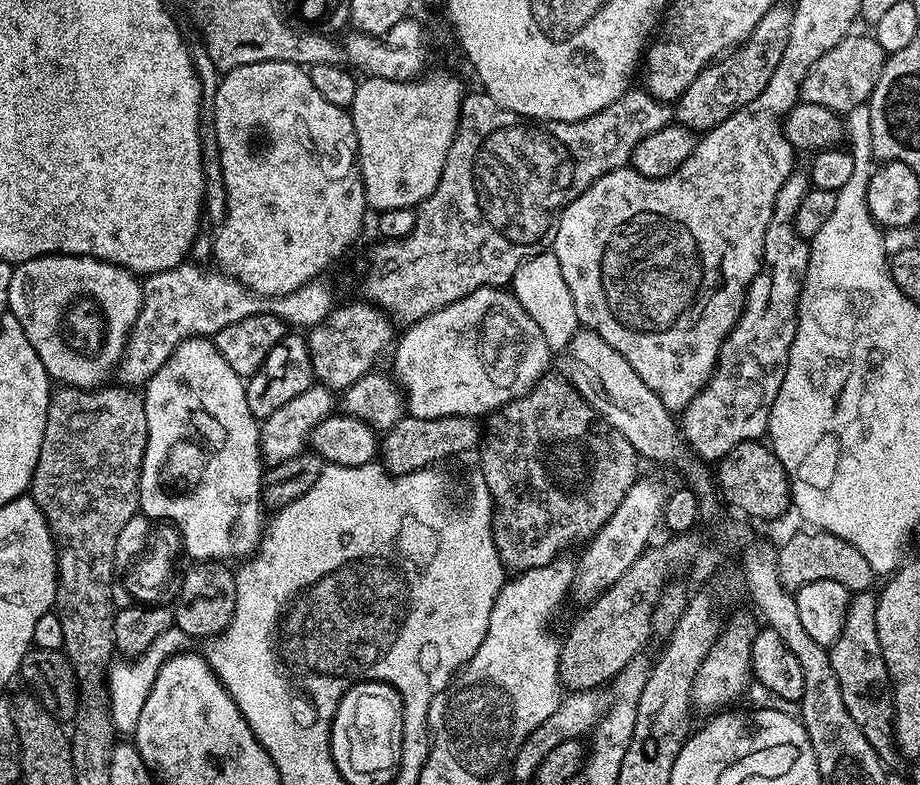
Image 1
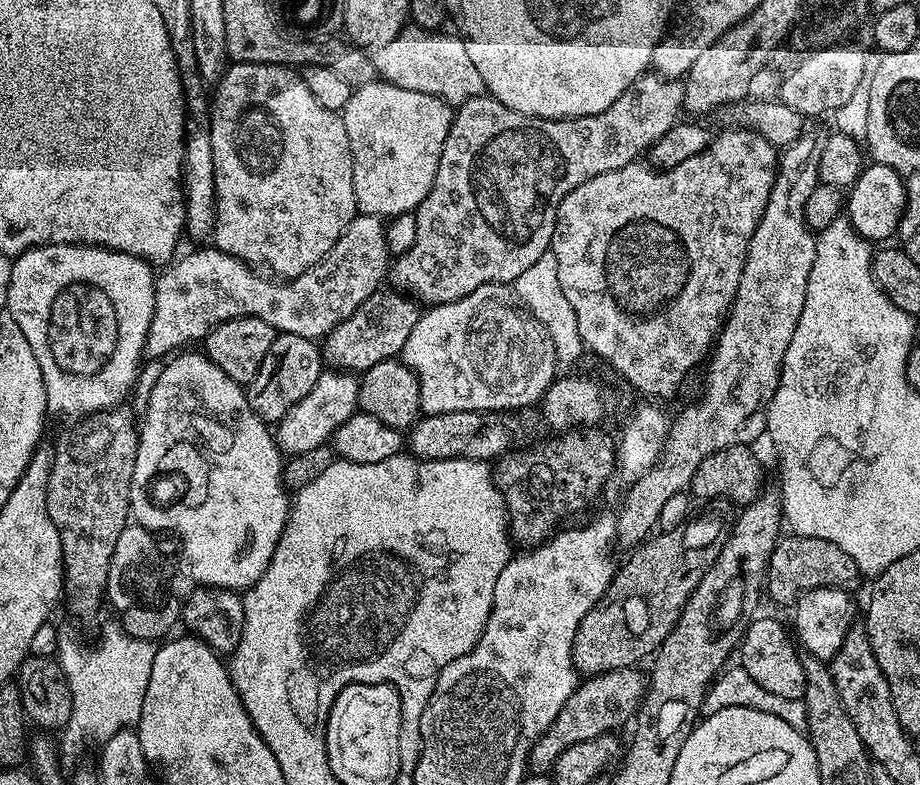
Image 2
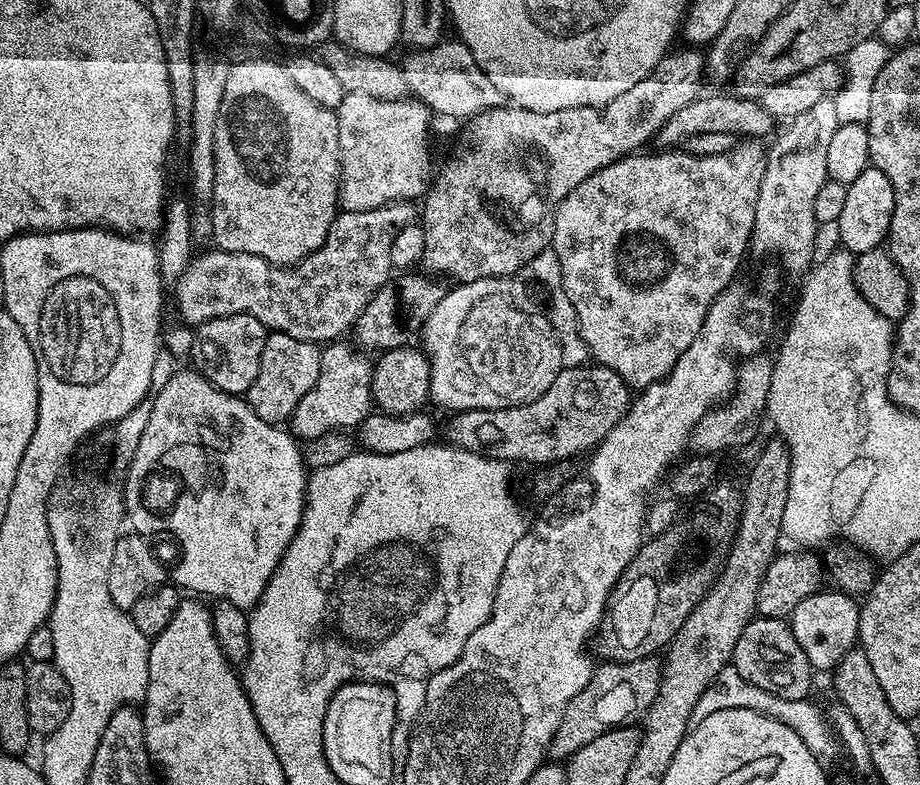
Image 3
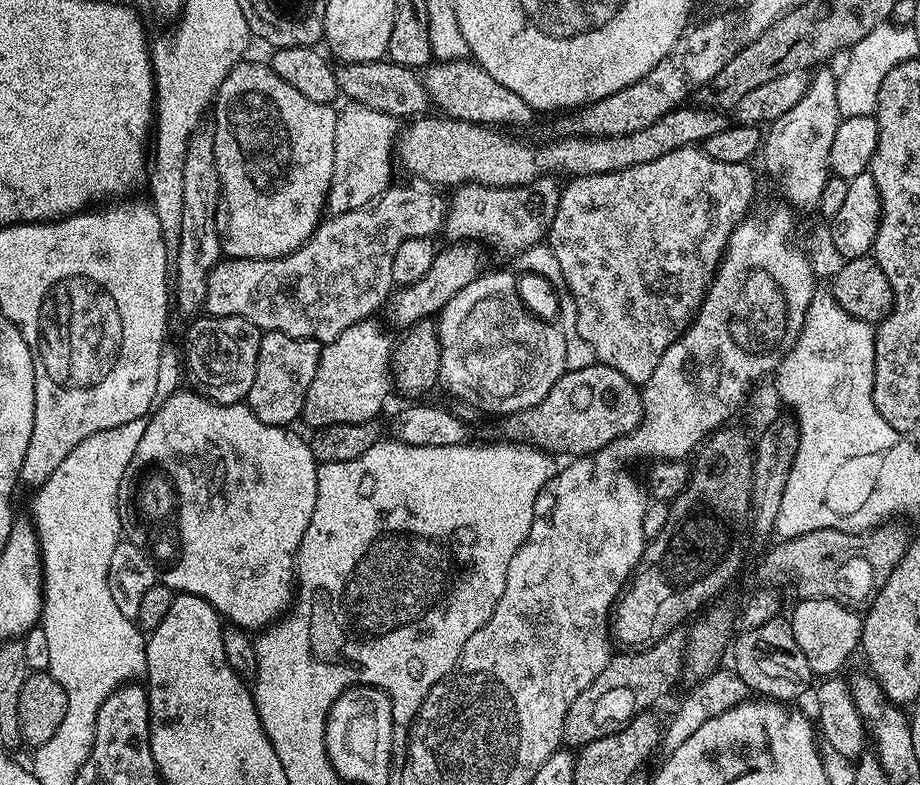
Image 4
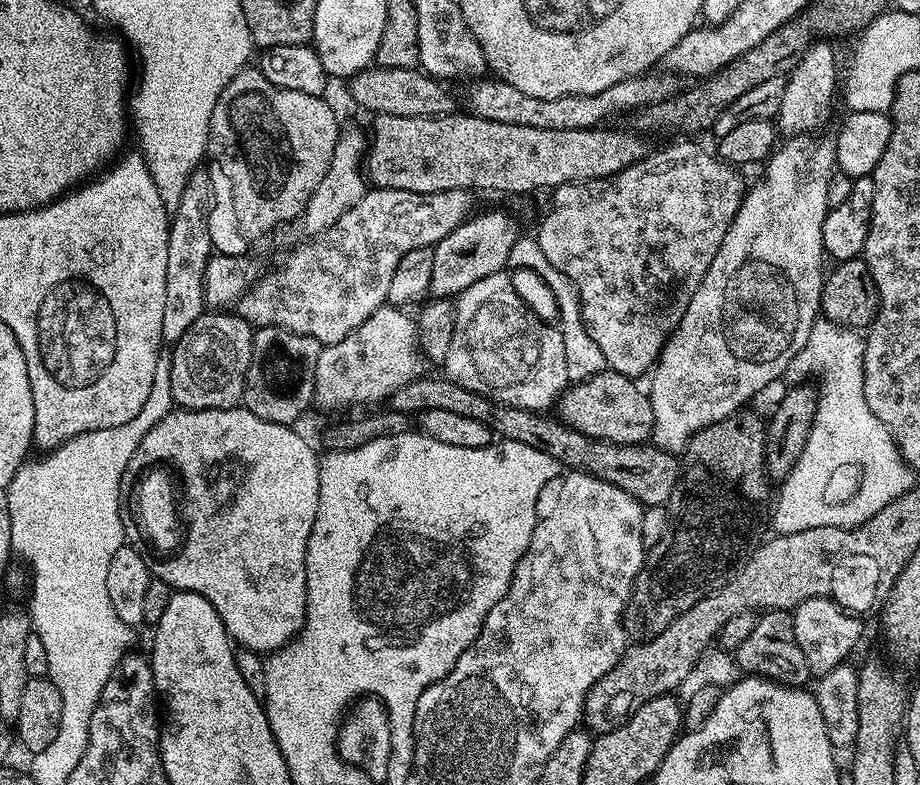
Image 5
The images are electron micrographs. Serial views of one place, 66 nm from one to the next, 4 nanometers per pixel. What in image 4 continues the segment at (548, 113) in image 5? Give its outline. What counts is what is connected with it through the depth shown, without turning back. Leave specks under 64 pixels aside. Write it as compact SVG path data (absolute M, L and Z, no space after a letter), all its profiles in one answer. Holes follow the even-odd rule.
M471 58L462 60L442 60L433 62L423 69L422 79L428 91L429 101L436 104L443 115L452 120L461 120L471 124L487 124L489 126L505 126L504 124L528 124L534 116L534 109L514 90L502 86L495 78L490 78L486 70Z

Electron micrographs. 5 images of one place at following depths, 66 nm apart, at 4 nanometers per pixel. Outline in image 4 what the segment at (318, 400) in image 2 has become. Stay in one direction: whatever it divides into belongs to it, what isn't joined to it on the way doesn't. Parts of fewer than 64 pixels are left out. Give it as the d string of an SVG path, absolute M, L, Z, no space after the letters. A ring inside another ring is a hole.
M376 318L359 320L354 326L342 330L338 338L321 347L318 370L314 370L314 382L310 382L302 413L303 423L308 423L309 429L325 428L342 422L366 422L381 415L379 412L388 400L388 391L391 393L394 388L394 340L388 337L389 329L381 324Z

